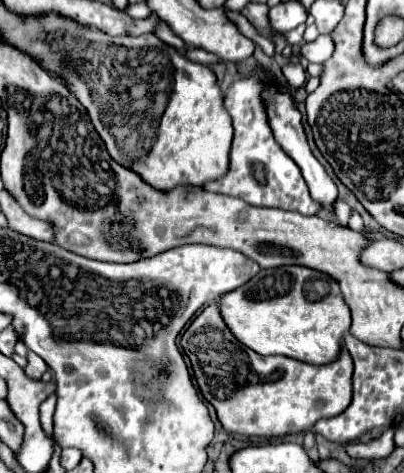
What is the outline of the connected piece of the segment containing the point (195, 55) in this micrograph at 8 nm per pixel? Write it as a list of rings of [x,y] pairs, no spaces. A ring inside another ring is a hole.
[[[187,49],[185,55],[191,59],[191,61],[197,61],[197,63],[217,63],[221,59],[217,59],[217,55],[211,55],[207,51],[201,51],[201,49]]]

